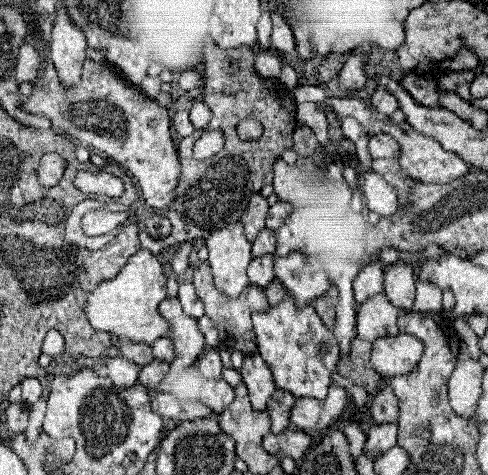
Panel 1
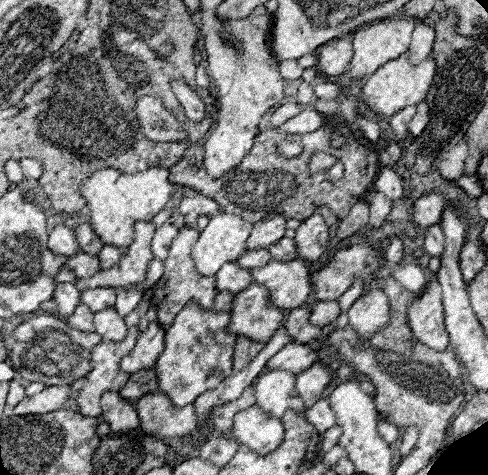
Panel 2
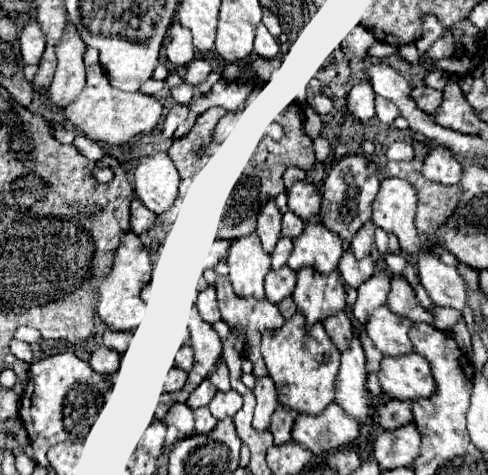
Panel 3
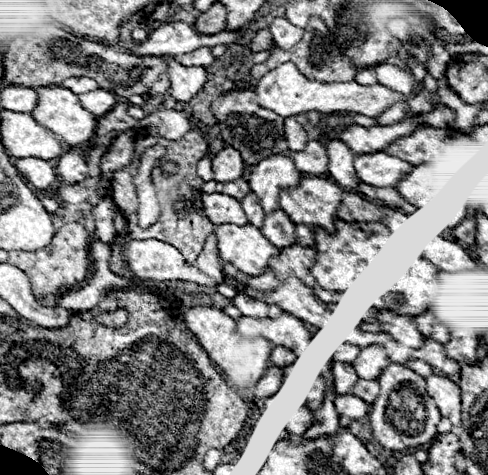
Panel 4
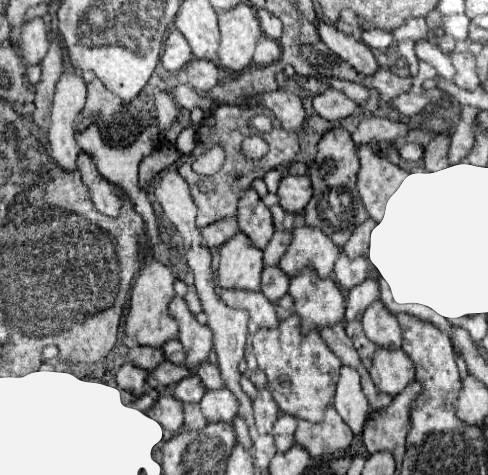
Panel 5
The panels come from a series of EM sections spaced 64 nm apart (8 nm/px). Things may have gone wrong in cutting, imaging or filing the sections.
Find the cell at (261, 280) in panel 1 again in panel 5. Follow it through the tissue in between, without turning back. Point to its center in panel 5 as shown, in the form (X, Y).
(275, 284)

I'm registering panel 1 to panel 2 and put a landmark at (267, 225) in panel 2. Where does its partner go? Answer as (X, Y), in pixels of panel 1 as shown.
(251, 212)

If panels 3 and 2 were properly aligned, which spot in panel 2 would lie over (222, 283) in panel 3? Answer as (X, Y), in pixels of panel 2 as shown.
(191, 236)

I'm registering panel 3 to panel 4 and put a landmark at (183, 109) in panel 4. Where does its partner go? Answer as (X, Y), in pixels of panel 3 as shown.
(328, 124)

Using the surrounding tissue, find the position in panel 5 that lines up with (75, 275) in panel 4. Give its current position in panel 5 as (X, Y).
(115, 140)

